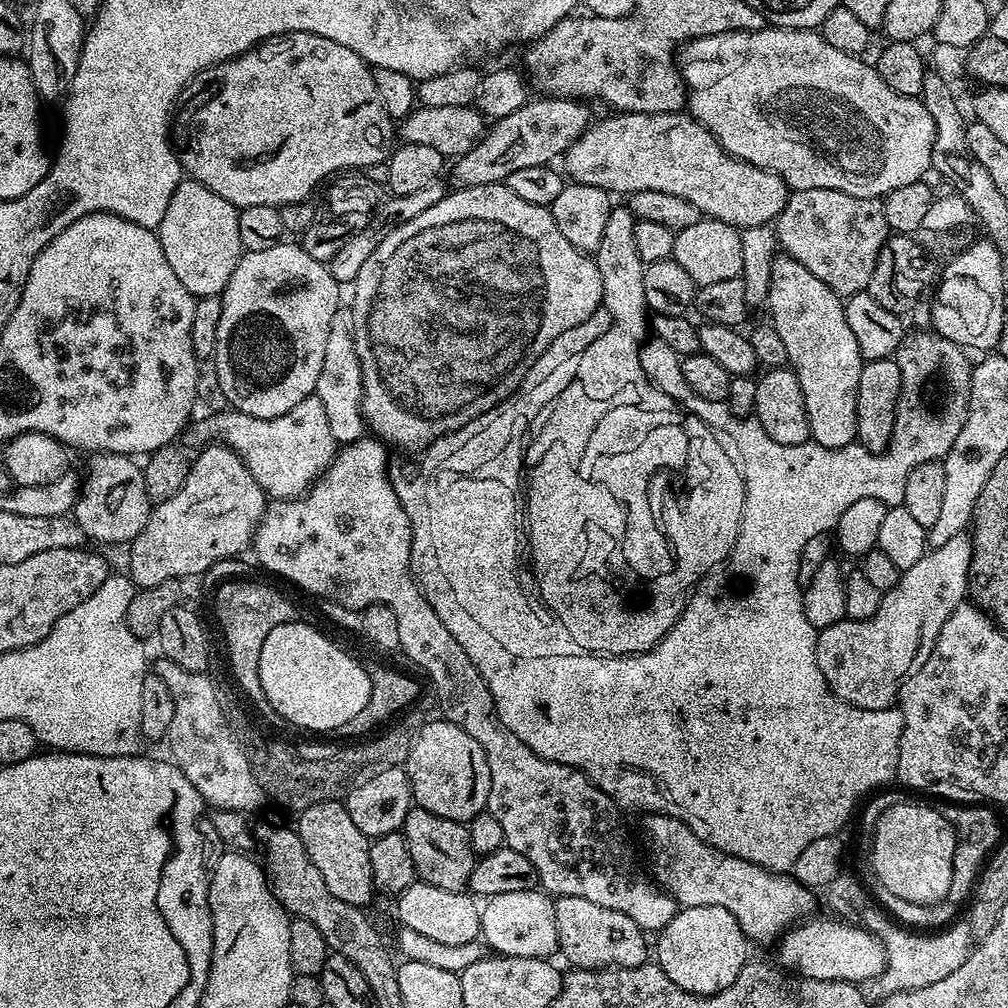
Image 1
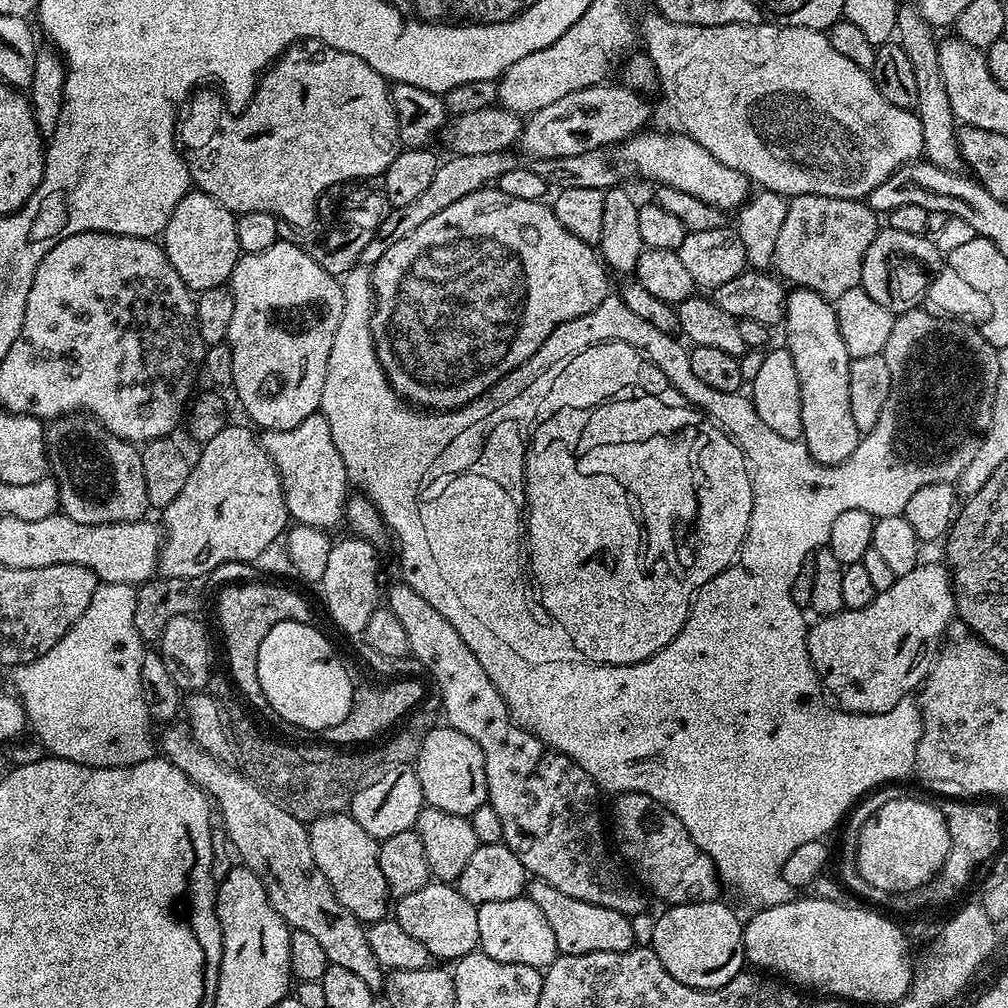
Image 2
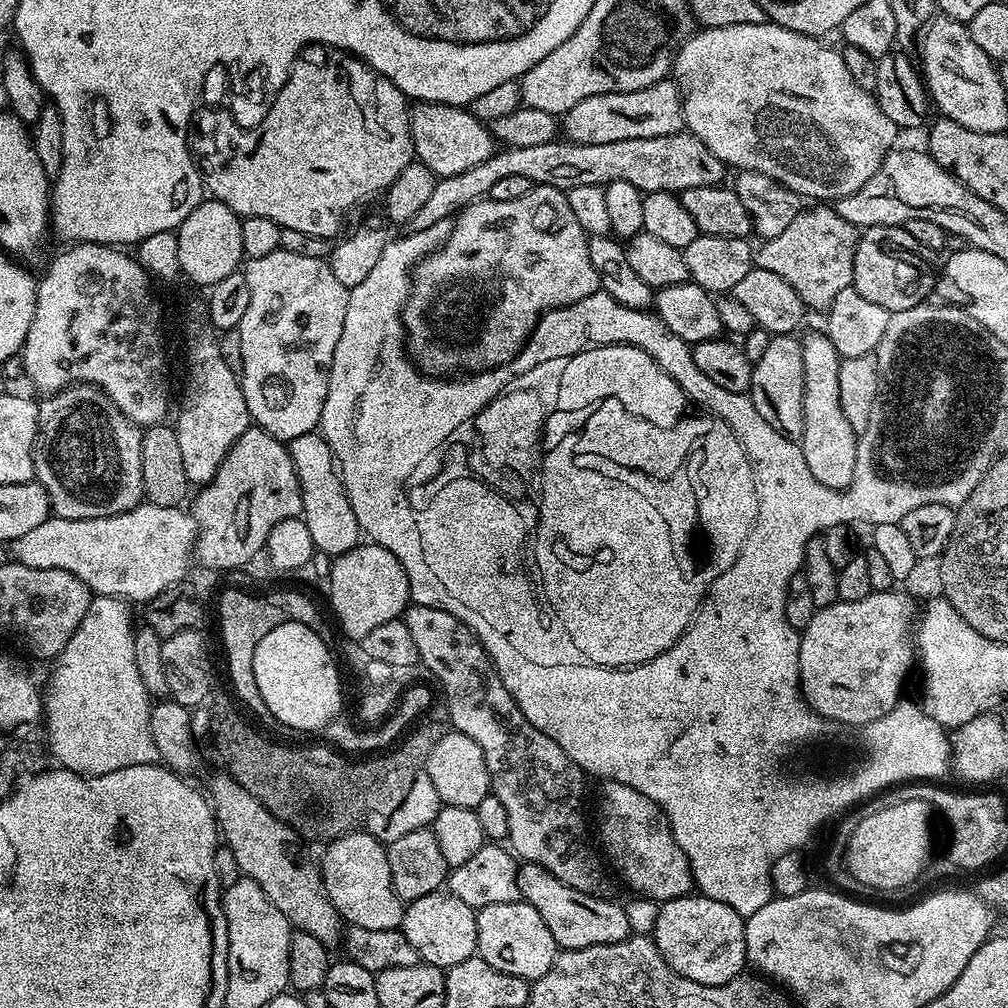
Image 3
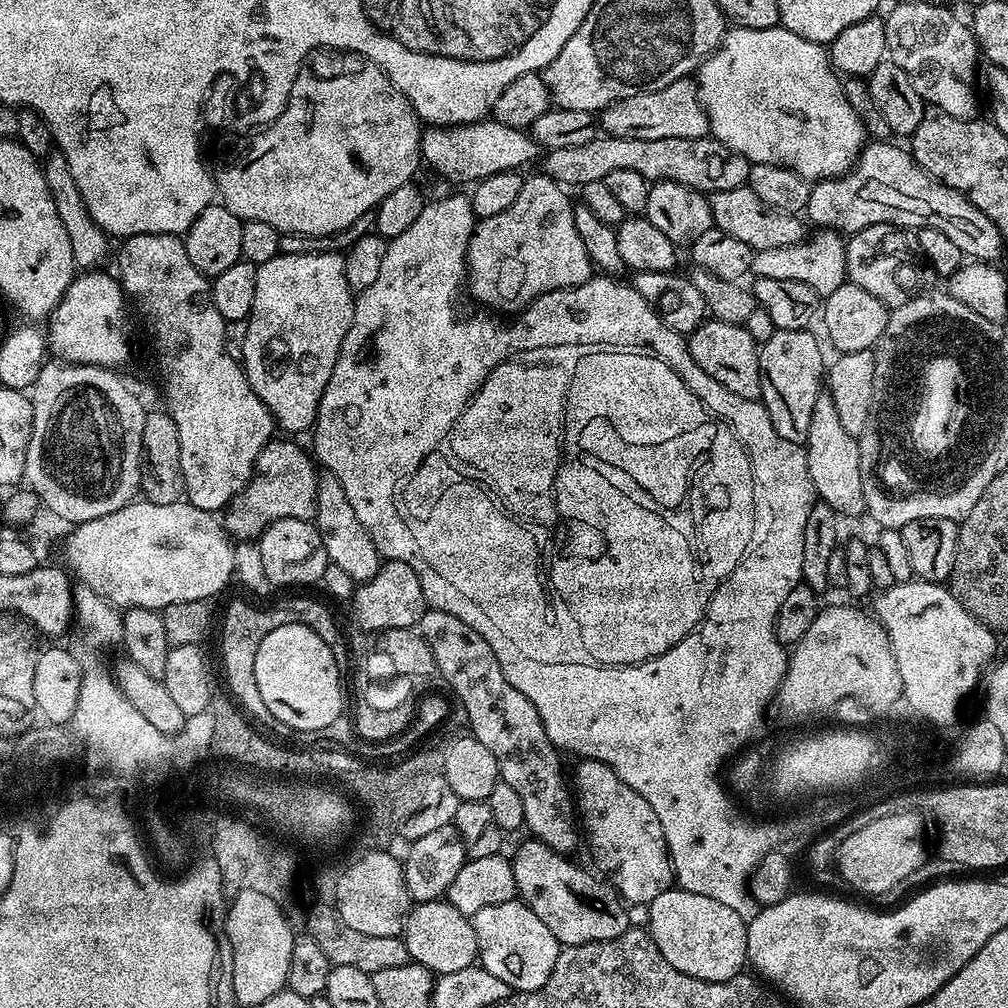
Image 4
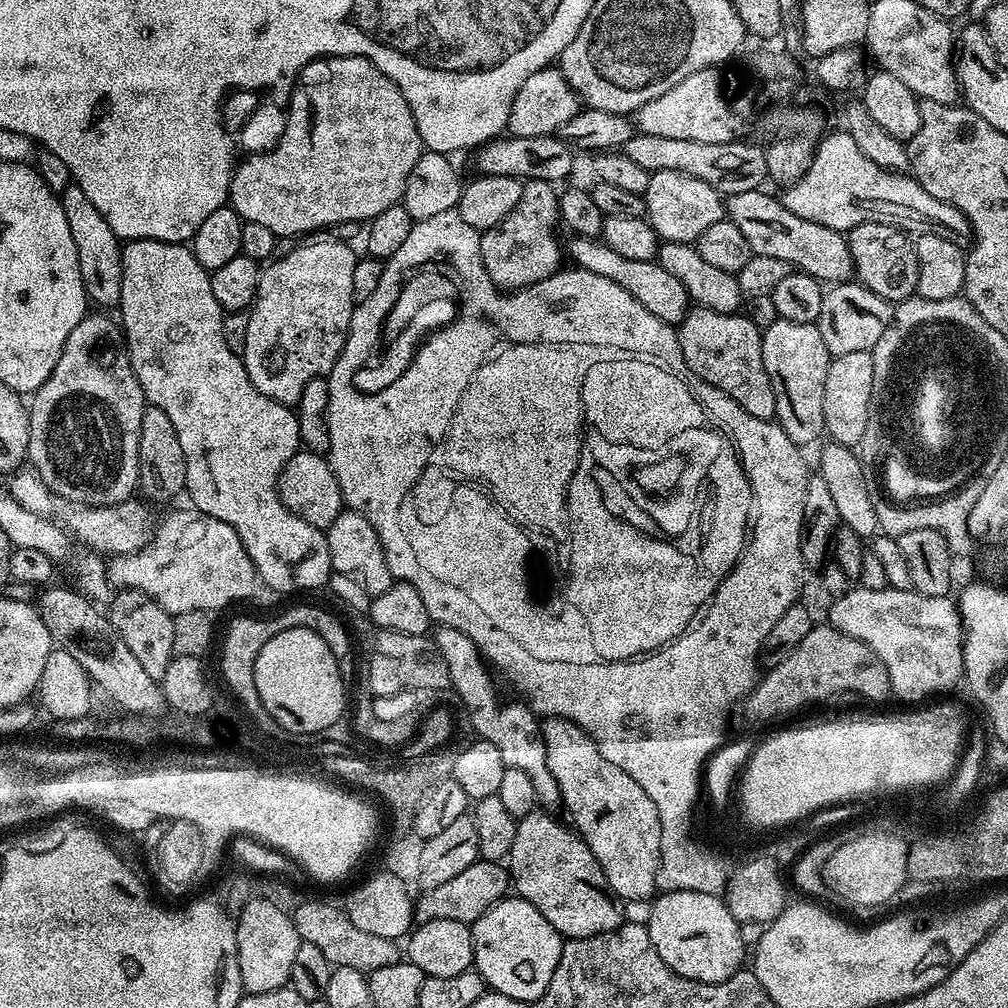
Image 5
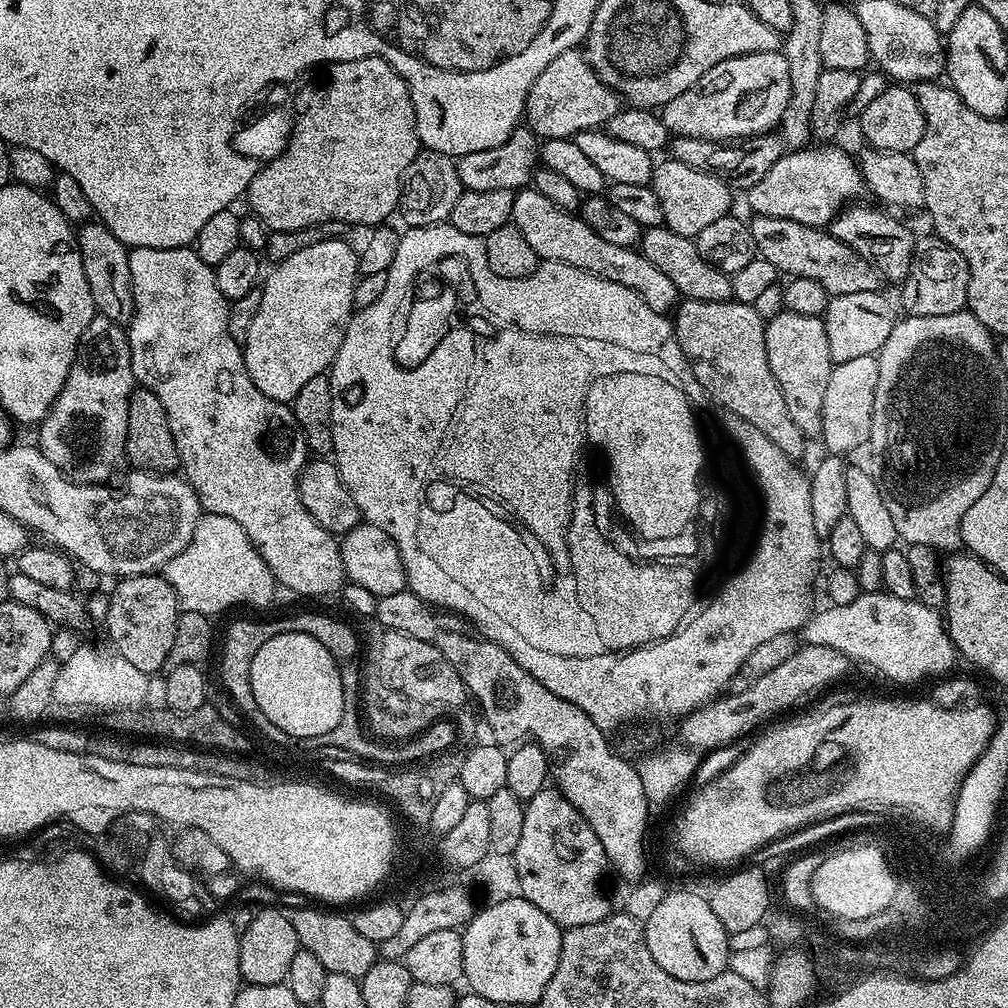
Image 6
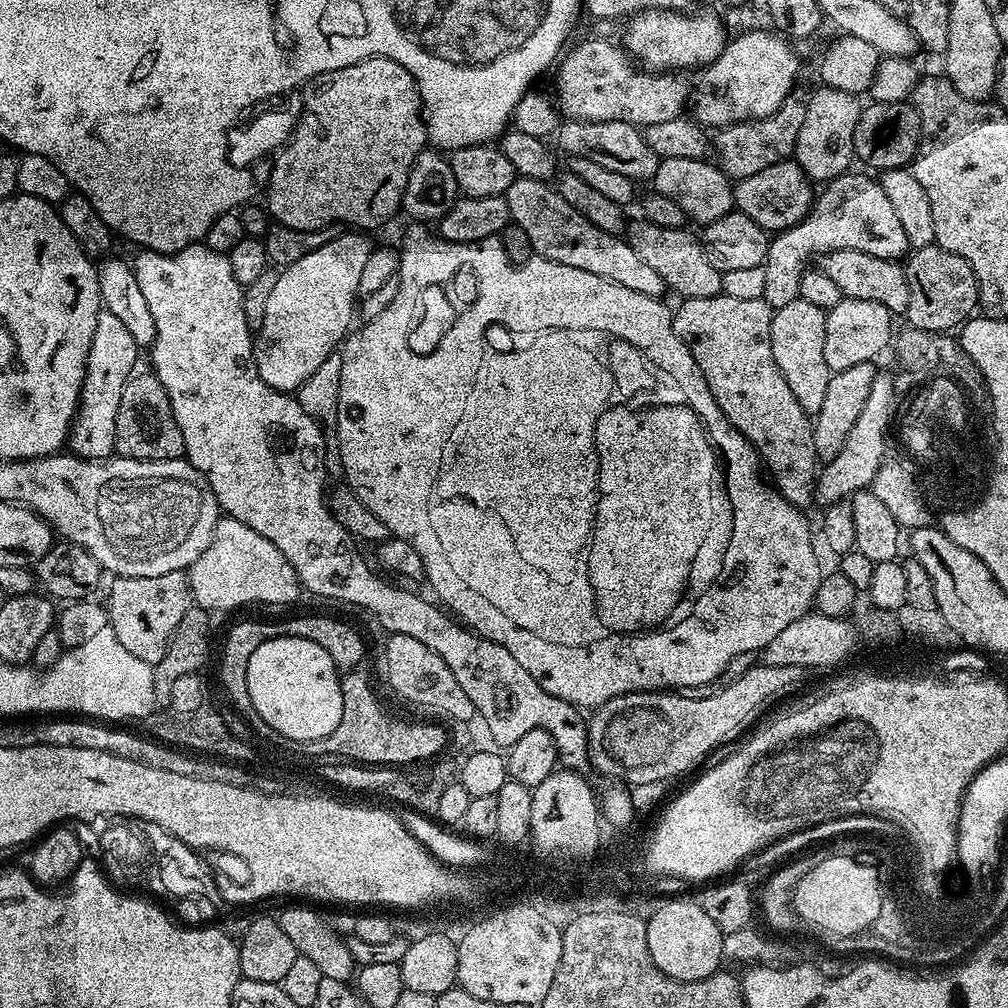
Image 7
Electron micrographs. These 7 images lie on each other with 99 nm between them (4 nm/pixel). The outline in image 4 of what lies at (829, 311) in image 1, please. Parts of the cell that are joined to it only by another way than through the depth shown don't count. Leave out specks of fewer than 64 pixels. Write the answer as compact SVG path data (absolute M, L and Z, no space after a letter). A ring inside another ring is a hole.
M821 394L814 402L814 412L810 414L810 430L802 447L810 470L812 488L817 497L823 503L830 505L841 517L860 515L863 517L866 509L864 507L864 467L860 461L860 441L857 437L846 434L846 429L842 427L842 422L838 419L838 410L834 410L834 404L827 394Z

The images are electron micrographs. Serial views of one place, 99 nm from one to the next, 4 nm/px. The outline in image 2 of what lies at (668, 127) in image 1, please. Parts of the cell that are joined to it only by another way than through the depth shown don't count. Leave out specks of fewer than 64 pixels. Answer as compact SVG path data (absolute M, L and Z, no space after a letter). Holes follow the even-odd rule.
M641 130L635 136L628 137L619 145L620 156L640 176L653 180L653 185L674 186L674 190L686 190L710 206L725 210L736 210L743 205L750 195L750 181L736 168L722 166L706 146L698 146L694 138L683 131L652 132Z

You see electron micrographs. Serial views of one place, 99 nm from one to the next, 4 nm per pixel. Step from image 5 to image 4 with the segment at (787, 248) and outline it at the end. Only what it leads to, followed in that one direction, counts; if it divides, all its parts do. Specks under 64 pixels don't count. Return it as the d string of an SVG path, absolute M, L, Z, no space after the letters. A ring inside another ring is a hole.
M735 188L734 190L718 190L708 196L708 206L713 225L722 230L722 234L730 234L741 242L746 242L756 252L799 244L805 239L806 231L800 225L801 217L783 208L772 208L762 198L758 198L751 188Z

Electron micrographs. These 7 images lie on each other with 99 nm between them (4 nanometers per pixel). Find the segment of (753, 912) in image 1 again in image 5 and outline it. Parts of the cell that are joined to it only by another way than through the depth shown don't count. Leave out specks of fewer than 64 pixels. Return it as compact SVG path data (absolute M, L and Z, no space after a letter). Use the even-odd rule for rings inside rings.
M557 716L547 717L543 721L544 745L546 746L546 766L554 774L554 782L560 791L562 808L572 815L571 823L581 840L590 846L590 854L602 866L602 874L609 888L621 901L644 900L657 895L656 875L660 869L660 819L658 806L650 802L646 790L626 774L618 770L614 762L602 758L602 750L576 724Z

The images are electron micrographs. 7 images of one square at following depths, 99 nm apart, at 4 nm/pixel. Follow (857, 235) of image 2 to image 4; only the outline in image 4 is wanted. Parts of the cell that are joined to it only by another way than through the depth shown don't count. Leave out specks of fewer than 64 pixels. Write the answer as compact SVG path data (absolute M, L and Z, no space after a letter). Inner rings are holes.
M816 230L813 233L813 236L811 233L799 244L756 252L752 257L751 275L782 278L782 282L806 282L806 286L810 286L810 290L814 290L820 298L834 294L834 290L838 290L838 286L848 280L848 250L845 237L831 230Z

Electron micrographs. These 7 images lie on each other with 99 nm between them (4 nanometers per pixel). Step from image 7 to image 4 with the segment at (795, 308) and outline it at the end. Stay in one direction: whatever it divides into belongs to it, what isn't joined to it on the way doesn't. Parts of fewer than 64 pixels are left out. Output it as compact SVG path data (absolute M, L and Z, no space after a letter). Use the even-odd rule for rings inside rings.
M778 330L760 349L760 400L770 414L770 422L774 422L774 430L782 434L782 438L790 438L790 442L803 445L810 430L810 414L814 412L814 402L822 394L822 381L826 376L826 359L820 353L820 344L808 330Z

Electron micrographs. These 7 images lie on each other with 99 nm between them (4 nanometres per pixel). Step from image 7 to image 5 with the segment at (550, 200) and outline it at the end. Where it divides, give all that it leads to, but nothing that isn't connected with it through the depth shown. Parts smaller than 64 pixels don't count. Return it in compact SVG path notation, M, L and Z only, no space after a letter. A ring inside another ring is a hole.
M573 235L571 239L572 241L566 244L566 252L567 255L568 252L572 255L571 263L575 267L590 270L590 274L602 274L602 278L610 278L610 282L622 286L622 290L634 294L634 298L638 298L638 302L642 302L642 306L646 306L646 310L650 310L650 314L662 318L662 322L673 326L679 326L682 323L690 307L686 286L682 286L682 282L678 282L678 278L674 278L666 270L662 270L659 262L656 260L634 262L634 258L626 258L624 255L610 250L610 246L606 246L603 239L600 238Z

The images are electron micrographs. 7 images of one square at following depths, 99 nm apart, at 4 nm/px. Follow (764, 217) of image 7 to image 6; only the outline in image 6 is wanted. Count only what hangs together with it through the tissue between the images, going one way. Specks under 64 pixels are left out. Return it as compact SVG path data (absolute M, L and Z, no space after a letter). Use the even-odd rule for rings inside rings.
M809 146L799 150L785 151L774 166L770 166L770 171L754 182L754 186L747 189L748 204L757 216L769 216L770 218L786 218L794 222L802 222L811 228L824 228L831 225L832 219L849 207L850 202L857 199L859 192L865 191L864 176L860 173L859 163L848 152L843 152L840 148L828 148L832 146Z

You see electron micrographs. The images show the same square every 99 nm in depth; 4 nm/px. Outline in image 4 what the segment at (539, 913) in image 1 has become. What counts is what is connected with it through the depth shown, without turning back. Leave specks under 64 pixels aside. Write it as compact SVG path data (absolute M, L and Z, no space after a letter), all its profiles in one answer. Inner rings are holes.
M515 899L498 906L486 906L470 919L478 938L478 960L482 967L502 978L502 982L506 982L513 993L527 994L546 986L546 978L550 978L550 970L554 970L554 962L558 962L562 945L554 938L554 934L550 934L546 922L542 922L534 910Z

